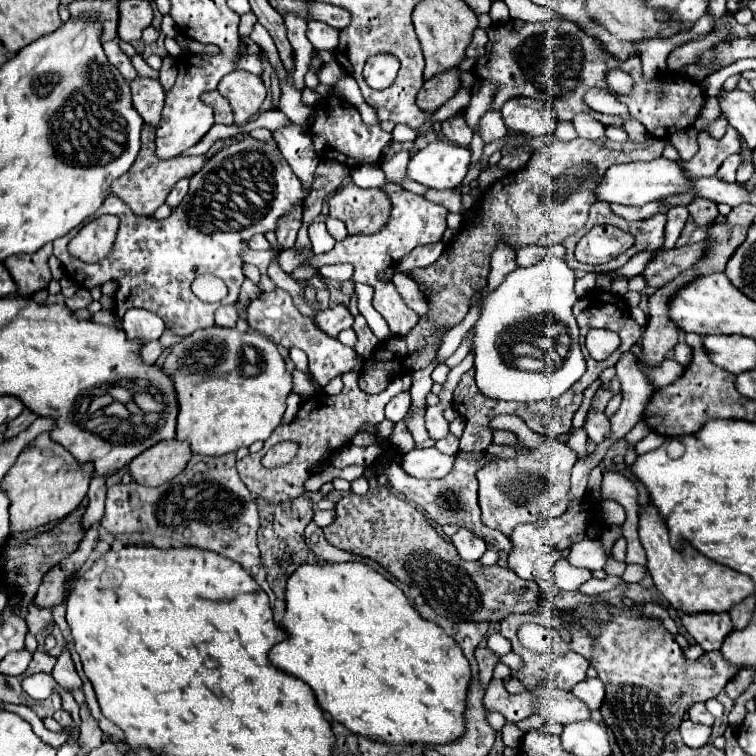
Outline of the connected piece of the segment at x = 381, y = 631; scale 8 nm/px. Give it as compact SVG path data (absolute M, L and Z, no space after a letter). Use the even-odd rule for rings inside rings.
M320 562L320 564L300 564L300 568L296 568L288 580L286 580L286 612L282 618L282 628L286 630L288 638L274 644L274 648L268 652L268 660L272 666L280 668L282 672L296 676L300 680L304 680L316 700L318 706L322 710L326 710L336 722L344 724L348 730L356 732L356 734L364 734L372 740L380 740L380 742L388 742L388 744L406 744L406 742L424 742L424 744L444 744L444 742L452 742L456 738L462 736L464 732L464 698L466 698L466 686L470 680L470 666L468 660L464 658L462 650L456 646L456 642L436 624L424 620L408 602L408 598L404 596L404 592L394 586L390 580L386 580L382 574L378 574L374 568L362 564L362 562L344 562L344 564L328 564L328 562Z

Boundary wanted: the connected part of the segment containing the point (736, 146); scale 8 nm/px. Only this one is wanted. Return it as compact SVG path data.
M732 126L726 128L726 134L722 138L714 138L708 132L700 132L698 144L700 144L698 154L690 162L682 162L690 176L696 178L714 176L726 156L742 150L742 138Z

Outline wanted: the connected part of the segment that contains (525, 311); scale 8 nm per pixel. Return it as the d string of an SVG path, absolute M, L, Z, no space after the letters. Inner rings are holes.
M554 254L546 256L544 260L540 260L538 264L530 266L530 268L516 268L514 272L510 272L504 282L484 300L482 312L480 312L480 320L476 322L476 332L474 332L474 342L472 342L472 350L474 350L474 368L476 368L476 384L480 388L480 392L486 397L494 400L516 400L516 402L538 402L538 400L554 400L560 394L564 394L586 370L586 360L582 356L580 350L580 342L578 342L578 326L576 326L576 318L572 316L572 306L576 304L576 294L574 294L574 282L576 282L576 274L574 270L564 262L564 258L558 258ZM516 324L520 330L520 338L530 342L530 332L534 328L540 328L538 324L542 324L542 332L546 326L556 326L556 330L562 330L568 338L570 350L566 354L566 358L554 358L554 368L552 372L524 372L520 368L516 368L514 364L506 364L506 358L502 358L504 354L504 344L506 338L516 338Z

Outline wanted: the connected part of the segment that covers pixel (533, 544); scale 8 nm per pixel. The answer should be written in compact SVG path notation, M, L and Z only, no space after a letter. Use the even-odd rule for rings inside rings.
M584 496L582 500L574 502L568 512L564 512L560 518L550 518L542 522L532 524L520 524L514 528L510 540L512 540L512 552L508 554L508 568L516 572L524 580L534 580L534 562L538 556L548 554L552 550L562 550L574 544L582 538L600 538L602 534L602 520L600 520L600 506L592 498Z

